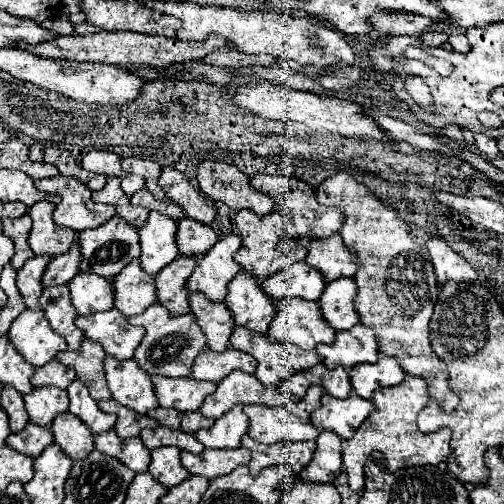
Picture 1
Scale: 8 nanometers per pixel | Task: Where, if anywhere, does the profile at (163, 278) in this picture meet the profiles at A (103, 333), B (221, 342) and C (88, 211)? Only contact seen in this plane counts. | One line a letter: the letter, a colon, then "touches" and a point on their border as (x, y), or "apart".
A: apart
B: touches (188, 301)
C: apart

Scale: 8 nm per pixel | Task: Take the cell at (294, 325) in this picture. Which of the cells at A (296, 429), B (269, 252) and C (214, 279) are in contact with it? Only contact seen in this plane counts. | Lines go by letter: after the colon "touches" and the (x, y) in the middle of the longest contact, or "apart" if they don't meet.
A: apart
B: apart
C: apart

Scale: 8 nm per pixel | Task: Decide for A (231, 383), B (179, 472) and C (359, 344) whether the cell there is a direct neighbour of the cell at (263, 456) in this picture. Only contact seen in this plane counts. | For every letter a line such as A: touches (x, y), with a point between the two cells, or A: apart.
A: apart
B: apart
C: apart

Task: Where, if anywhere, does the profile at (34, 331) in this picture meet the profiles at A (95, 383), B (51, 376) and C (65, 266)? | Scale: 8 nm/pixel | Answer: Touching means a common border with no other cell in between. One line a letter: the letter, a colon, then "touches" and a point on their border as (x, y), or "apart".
A: touches (58, 352)
B: touches (45, 363)
C: apart

